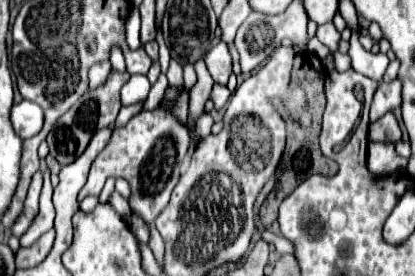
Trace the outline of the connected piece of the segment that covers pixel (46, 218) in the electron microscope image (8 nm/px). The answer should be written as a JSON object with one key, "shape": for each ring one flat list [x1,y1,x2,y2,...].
{"shape":[[46,170,46,174,44,174,44,188,42,188,42,196,40,196,40,212,38,212,34,224,30,226,30,230,20,238,20,244,24,248,30,248,44,232,48,232,52,228,52,222,54,222,52,186,50,186,50,172]]}

